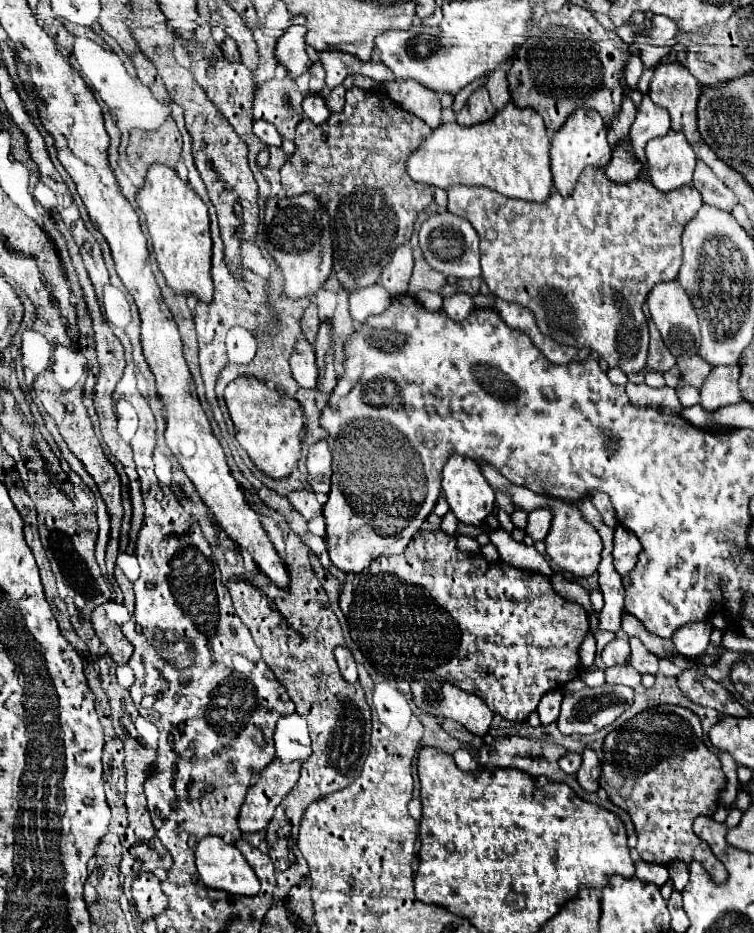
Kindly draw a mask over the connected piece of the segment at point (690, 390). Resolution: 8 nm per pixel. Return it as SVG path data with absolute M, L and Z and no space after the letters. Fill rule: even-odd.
M686 385L686 387L678 393L678 397L680 397L682 407L690 407L690 401L700 401L698 389L694 389L694 387L690 387L690 385Z

